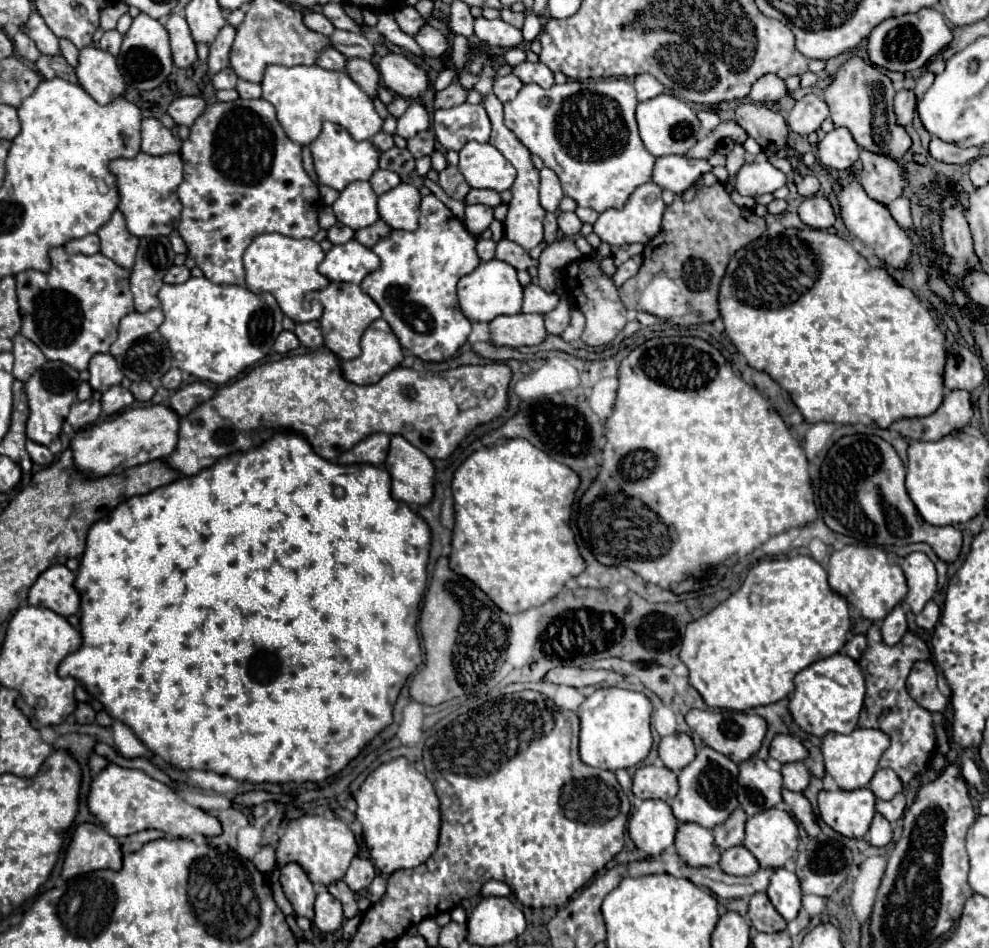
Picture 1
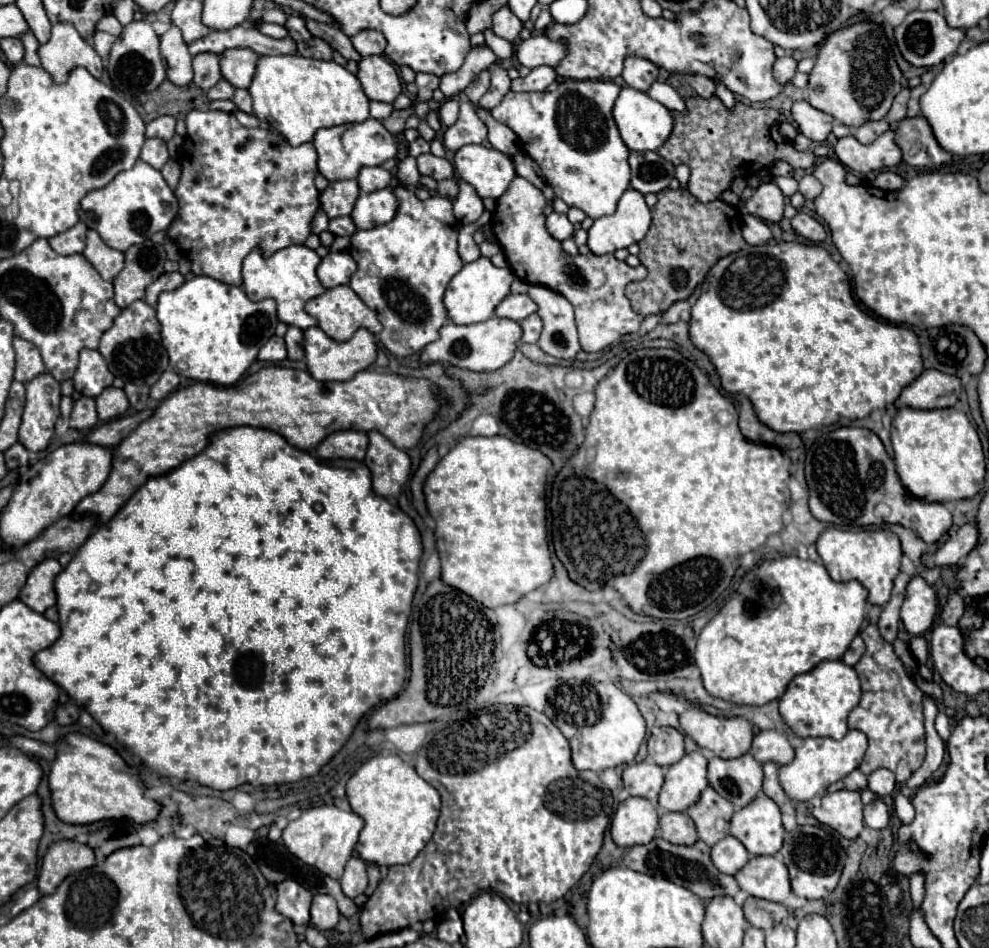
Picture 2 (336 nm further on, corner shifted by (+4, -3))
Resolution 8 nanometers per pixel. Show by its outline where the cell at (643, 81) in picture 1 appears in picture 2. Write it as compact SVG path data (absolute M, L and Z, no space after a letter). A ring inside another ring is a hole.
M628 57L624 61L622 77L628 87L634 87L638 91L648 91L650 85L658 79L658 67L652 61L640 57Z

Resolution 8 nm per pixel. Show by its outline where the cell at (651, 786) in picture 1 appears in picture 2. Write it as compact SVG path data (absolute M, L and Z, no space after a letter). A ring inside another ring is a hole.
M652 761L630 763L622 773L622 781L632 797L644 797L656 803L658 791L662 789L664 783L664 769Z

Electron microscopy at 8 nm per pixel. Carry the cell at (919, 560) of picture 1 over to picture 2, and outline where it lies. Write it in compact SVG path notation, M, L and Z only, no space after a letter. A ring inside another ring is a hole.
M918 573L910 577L902 605L902 623L910 635L922 635L932 627L936 615L936 593Z

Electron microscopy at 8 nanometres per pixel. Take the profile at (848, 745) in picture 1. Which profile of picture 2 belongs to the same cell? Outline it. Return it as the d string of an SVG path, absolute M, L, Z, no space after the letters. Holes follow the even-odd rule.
M848 731L844 739L846 741L838 741L838 743L830 737L806 739L802 747L796 749L794 761L780 767L780 785L792 801L810 801L814 795L824 795L828 785L844 779L854 769L858 769L866 753L868 739L866 735L862 735L862 731Z

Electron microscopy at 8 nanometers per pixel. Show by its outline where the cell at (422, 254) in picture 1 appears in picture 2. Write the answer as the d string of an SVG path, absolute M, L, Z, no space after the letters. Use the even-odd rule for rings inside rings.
M398 185L394 189L394 195L398 197L400 207L390 223L374 227L370 231L356 231L352 235L348 251L352 251L350 255L358 263L358 269L350 279L350 287L372 311L378 313L378 319L382 323L382 339L378 335L378 341L396 357L412 357L420 353L426 345L434 343L438 339L440 327L448 321L448 311L444 307L444 291L464 263L458 255L458 221L452 213L450 199L434 195L426 201L420 201L414 195L414 189L404 185Z

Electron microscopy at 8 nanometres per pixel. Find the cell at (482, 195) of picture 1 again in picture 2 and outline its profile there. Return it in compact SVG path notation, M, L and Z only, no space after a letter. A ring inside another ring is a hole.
M452 179L440 181L440 183L438 183L438 193L440 193L442 197L454 199L454 197L458 195L458 185L456 185L456 181L452 181Z

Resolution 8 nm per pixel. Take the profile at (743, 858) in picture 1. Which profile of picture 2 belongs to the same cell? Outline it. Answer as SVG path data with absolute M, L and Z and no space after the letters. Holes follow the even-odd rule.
M732 835L724 837L722 841L718 841L712 847L712 863L722 873L736 875L748 863L748 859L750 859L750 855L748 855L746 847L738 839L734 839Z

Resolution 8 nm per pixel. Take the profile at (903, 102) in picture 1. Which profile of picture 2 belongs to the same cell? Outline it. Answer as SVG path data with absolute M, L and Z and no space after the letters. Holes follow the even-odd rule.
M888 129L880 135L872 145L862 145L852 135L838 139L834 145L834 153L842 165L856 173L870 173L892 167L900 163L902 151L898 151L898 143L894 143L894 131Z

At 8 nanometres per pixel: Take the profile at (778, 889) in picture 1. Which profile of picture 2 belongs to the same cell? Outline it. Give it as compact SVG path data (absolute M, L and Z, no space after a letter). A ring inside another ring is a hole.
M752 857L736 875L740 889L752 897L784 903L792 893L788 869L774 857Z

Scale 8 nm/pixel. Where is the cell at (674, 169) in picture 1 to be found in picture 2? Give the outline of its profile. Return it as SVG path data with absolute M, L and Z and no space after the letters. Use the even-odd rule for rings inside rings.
M632 151L628 157L632 169L630 185L640 193L658 193L674 179L674 165L654 151Z

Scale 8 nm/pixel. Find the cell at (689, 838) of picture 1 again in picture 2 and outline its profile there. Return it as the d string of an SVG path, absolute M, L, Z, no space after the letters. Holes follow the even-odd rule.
M664 813L660 817L660 833L666 841L678 845L690 845L698 839L694 821L686 813Z

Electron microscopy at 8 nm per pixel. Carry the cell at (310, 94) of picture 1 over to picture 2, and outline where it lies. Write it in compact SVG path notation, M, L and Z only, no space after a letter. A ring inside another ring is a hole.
M302 55L260 57L260 61L256 65L256 75L254 75L248 91L254 99L254 115L260 121L266 121L276 131L280 131L286 137L286 141L294 147L302 145L306 141L312 141L314 133L322 127L334 127L334 125L342 125L342 123L362 123L370 117L368 99L366 99L366 93L362 91L362 85L358 83L358 77L334 61L306 59Z

